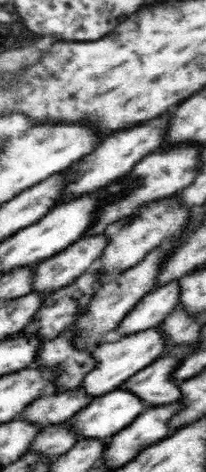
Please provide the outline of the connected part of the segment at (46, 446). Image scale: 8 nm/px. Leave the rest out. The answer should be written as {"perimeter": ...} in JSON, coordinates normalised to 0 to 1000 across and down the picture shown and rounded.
{"perimeter":[[[330,892],[214,905],[175,924],[141,958],[180,958],[204,966],[286,966],[320,962],[398,932],[374,915],[345,911]]]}

